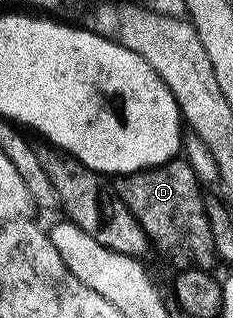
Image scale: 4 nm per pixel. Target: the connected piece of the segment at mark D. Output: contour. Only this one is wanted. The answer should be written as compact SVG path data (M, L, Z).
M183 157L169 159L157 167L134 171L115 180L116 195L134 213L134 217L148 234L148 242L173 263L173 268L189 271L196 267L207 271L217 262L212 247L210 225L204 208L205 196L200 195L202 184Z

